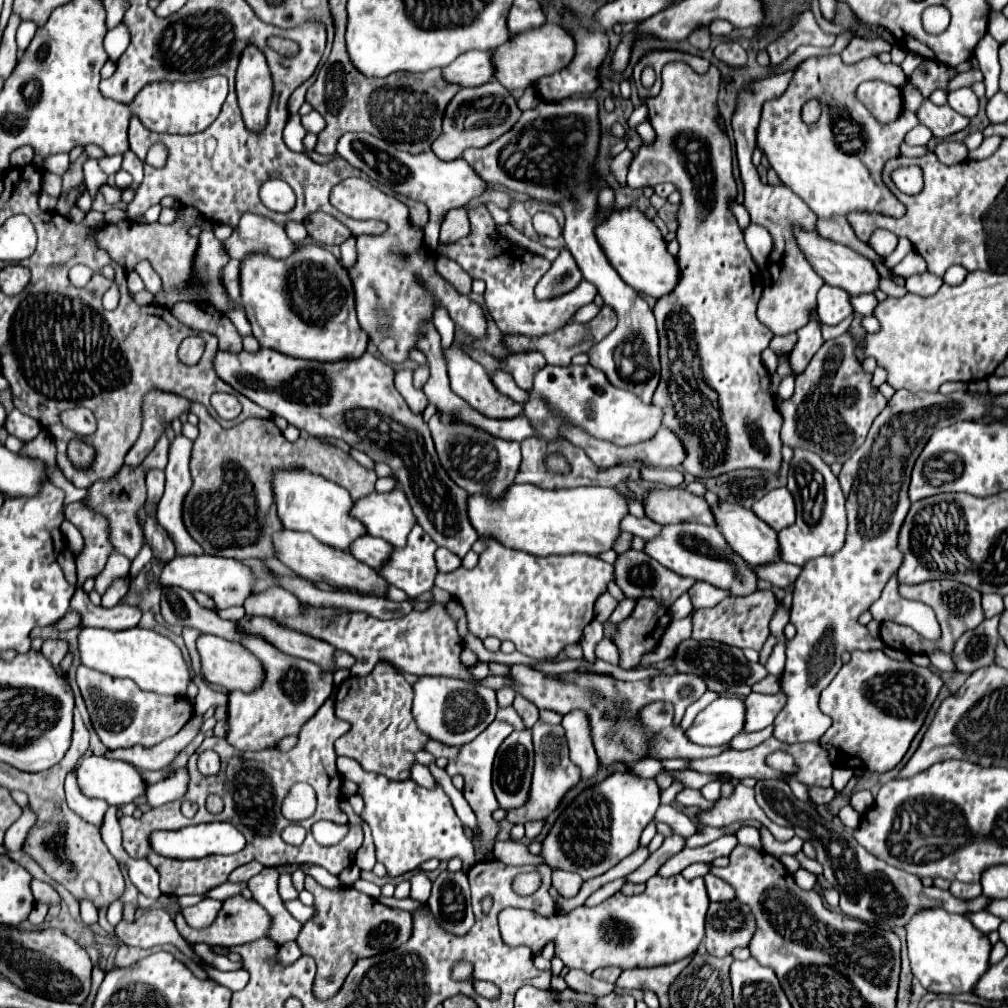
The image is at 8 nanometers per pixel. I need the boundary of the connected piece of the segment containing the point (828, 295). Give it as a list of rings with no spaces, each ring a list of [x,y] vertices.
[[[822,285],[818,291],[818,317],[826,325],[838,325],[852,313],[848,293],[840,287]]]

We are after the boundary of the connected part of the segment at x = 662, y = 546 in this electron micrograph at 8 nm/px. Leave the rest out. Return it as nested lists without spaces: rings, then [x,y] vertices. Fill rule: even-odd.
[[[700,523],[666,525],[654,539],[646,541],[644,553],[682,577],[692,577],[696,581],[712,583],[720,589],[728,589],[732,595],[750,595],[752,591],[758,589],[758,579],[752,573],[750,565],[744,563],[726,545],[722,533],[714,525],[700,525]]]

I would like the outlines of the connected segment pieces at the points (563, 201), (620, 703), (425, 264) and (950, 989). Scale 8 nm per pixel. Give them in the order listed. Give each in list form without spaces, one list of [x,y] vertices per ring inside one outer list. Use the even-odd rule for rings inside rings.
[[[572,97],[560,103],[540,101],[536,109],[524,111],[516,125],[500,139],[484,149],[466,149],[462,157],[472,165],[472,169],[476,169],[476,173],[480,173],[482,179],[486,179],[486,183],[498,183],[516,193],[524,193],[540,201],[552,201],[562,207],[566,215],[562,233],[566,249],[576,259],[582,277],[596,285],[604,305],[612,307],[618,317],[616,329],[588,351],[590,365],[600,367],[614,387],[632,391],[642,397],[644,403],[650,403],[660,381],[654,313],[648,303],[620,279],[594,237],[594,227],[604,219],[604,213],[596,211],[596,193],[604,185],[592,183],[592,163],[598,151],[598,141],[600,123],[596,99]]]
[[[514,665],[514,667],[510,667],[510,671],[512,671],[514,679],[490,675],[480,683],[488,685],[490,689],[496,689],[496,691],[504,685],[510,685],[520,695],[530,699],[538,709],[552,709],[560,715],[566,715],[572,709],[584,709],[590,715],[596,753],[598,753],[600,763],[604,763],[604,765],[612,765],[616,761],[628,765],[628,763],[636,761],[638,757],[648,755],[646,753],[648,737],[642,731],[640,721],[636,717],[640,707],[644,707],[650,701],[670,701],[676,707],[674,721],[680,723],[686,707],[694,701],[694,697],[682,697],[680,689],[690,687],[692,689],[690,695],[702,695],[706,691],[706,683],[694,675],[676,675],[676,677],[660,675],[660,677],[652,677],[652,679],[644,679],[644,681],[636,681],[636,683],[624,683],[610,675],[594,675],[594,673],[566,673],[566,675],[558,675],[558,677],[548,677],[526,665]]]
[[[344,179],[342,183],[338,183],[332,193],[330,193],[330,203],[342,211],[346,217],[354,217],[354,219],[380,219],[384,223],[388,223],[388,231],[382,235],[358,235],[358,261],[356,265],[350,269],[350,277],[354,283],[354,291],[356,291],[356,313],[358,313],[358,321],[362,325],[362,329],[368,333],[370,341],[378,347],[378,351],[392,363],[402,363],[408,359],[408,351],[410,347],[416,345],[416,335],[418,335],[418,327],[426,321],[432,321],[432,311],[434,305],[444,305],[452,317],[452,321],[456,325],[460,325],[466,333],[474,335],[474,337],[482,337],[486,335],[486,317],[480,305],[476,305],[474,301],[470,301],[466,295],[460,295],[456,289],[452,289],[452,285],[448,285],[436,271],[434,271],[434,257],[430,257],[424,251],[424,233],[420,227],[412,227],[408,223],[408,207],[398,201],[392,195],[386,195],[384,191],[380,191],[378,187],[374,187],[372,183],[368,183],[366,179]],[[416,275],[420,275],[426,283],[426,287],[420,287],[416,283]]]
[[[940,907],[922,909],[912,917],[912,921],[908,921],[906,931],[912,973],[930,993],[968,993],[972,991],[978,977],[984,975],[984,971],[990,967],[988,957],[992,945],[966,915],[952,915]]]

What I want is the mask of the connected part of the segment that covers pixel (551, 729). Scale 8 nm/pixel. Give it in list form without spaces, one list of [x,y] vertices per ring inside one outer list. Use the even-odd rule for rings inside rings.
[[[536,721],[536,725],[532,727],[532,735],[534,735],[534,747],[538,747],[538,757],[536,757],[536,765],[534,765],[534,775],[532,775],[530,799],[526,805],[508,811],[506,819],[512,823],[544,819],[550,811],[554,811],[558,807],[564,793],[580,781],[580,769],[578,769],[578,765],[574,765],[570,761],[568,743],[566,743],[562,725],[548,725],[544,721]]]

